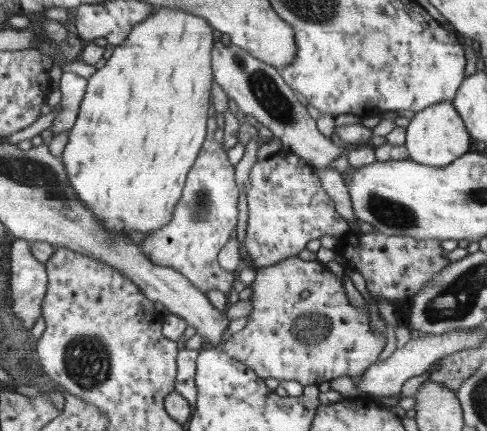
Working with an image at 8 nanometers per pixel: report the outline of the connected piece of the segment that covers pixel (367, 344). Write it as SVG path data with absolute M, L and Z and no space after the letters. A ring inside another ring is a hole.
M294 256L274 266L257 268L256 280L247 287L245 293L253 307L246 316L247 325L229 336L222 349L231 358L246 363L263 379L296 380L304 388L322 382L330 383L340 377L360 376L378 362L386 346L386 334L370 324L366 309L350 305L348 294L344 290L346 288L342 279L337 278L324 263L317 260L306 261ZM306 290L310 294L302 299L300 294Z

